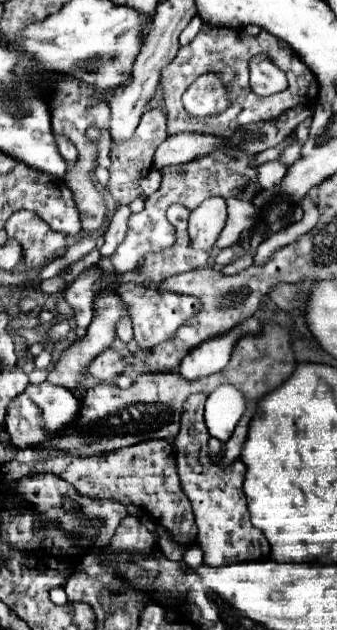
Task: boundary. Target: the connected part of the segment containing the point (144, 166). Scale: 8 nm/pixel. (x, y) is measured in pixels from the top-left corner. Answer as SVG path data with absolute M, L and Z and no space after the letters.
M148 109L142 115L140 125L134 131L132 139L128 139L124 143L114 143L112 141L112 145L110 145L110 159L114 163L114 173L110 173L110 181L108 181L108 185L104 189L114 197L114 201L118 205L130 205L136 197L142 195L140 179L144 179L150 173L154 151L168 137L166 133L168 133L166 131L166 115L160 109Z

